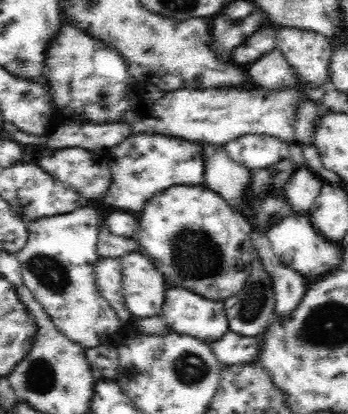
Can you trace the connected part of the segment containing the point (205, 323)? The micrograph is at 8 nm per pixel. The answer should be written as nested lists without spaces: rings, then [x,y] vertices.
[[[172,287],[165,293],[162,319],[178,333],[218,341],[230,331],[223,301],[214,301],[192,291]]]

